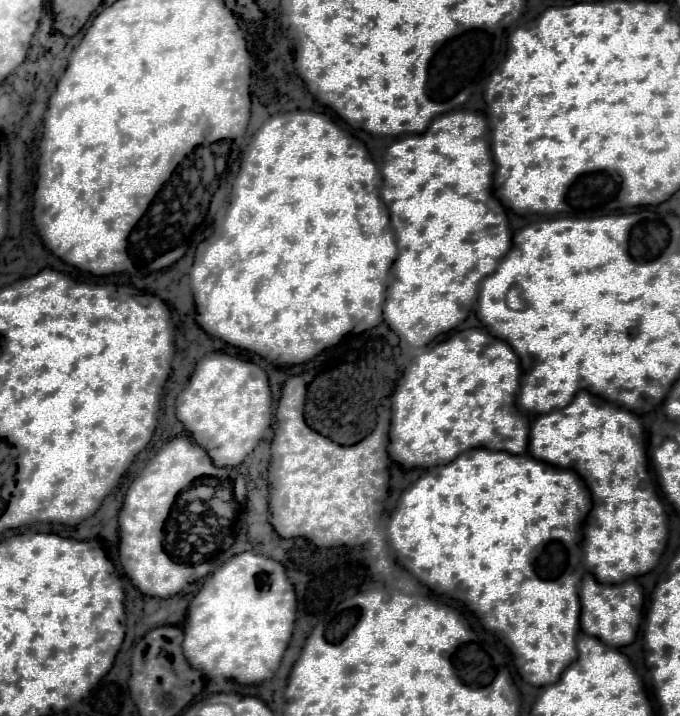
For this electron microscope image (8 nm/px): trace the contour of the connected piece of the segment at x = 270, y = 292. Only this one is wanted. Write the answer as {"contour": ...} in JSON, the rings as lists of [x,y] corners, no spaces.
{"contour":[[[286,112],[286,114],[280,114],[280,116],[274,116],[274,118],[270,118],[270,120],[268,120],[268,122],[266,122],[266,124],[264,124],[264,126],[262,126],[262,128],[260,128],[260,130],[258,130],[258,132],[256,132],[256,134],[254,134],[254,138],[252,138],[252,142],[250,142],[250,148],[248,148],[248,154],[246,154],[246,158],[244,158],[244,162],[242,162],[242,166],[240,166],[240,172],[238,172],[238,176],[236,176],[236,180],[234,180],[234,188],[232,188],[232,196],[230,196],[230,206],[228,206],[228,214],[226,214],[226,220],[224,220],[224,224],[222,224],[222,228],[218,228],[218,230],[216,230],[216,232],[214,232],[214,234],[212,234],[212,236],[210,236],[210,238],[208,238],[208,240],[204,240],[204,242],[200,242],[200,244],[198,244],[198,250],[196,250],[196,256],[194,256],[194,264],[192,264],[192,268],[190,268],[190,286],[192,286],[192,296],[194,296],[194,304],[196,304],[196,316],[194,316],[194,318],[196,318],[196,324],[198,324],[198,326],[200,326],[200,328],[202,328],[202,330],[204,330],[204,332],[206,332],[206,334],[208,334],[208,336],[212,336],[212,338],[220,338],[220,340],[222,340],[222,342],[226,342],[226,344],[230,344],[230,346],[234,346],[234,348],[240,348],[240,350],[248,350],[248,352],[254,352],[254,354],[258,354],[258,356],[262,356],[262,358],[266,358],[266,360],[268,360],[268,362],[272,362],[272,363],[271,363],[271,364],[270,364],[270,365],[273,365],[273,366],[275,366],[275,367],[278,367],[278,368],[279,368],[279,369],[282,369],[282,368],[284,368],[284,367],[287,367],[287,366],[293,366],[293,365],[301,365],[301,372],[300,372],[300,373],[299,373],[299,374],[302,374],[302,373],[303,373],[303,372],[302,372],[302,365],[305,365],[305,364],[307,364],[307,363],[309,363],[309,362],[310,362],[310,361],[312,361],[312,360],[315,360],[315,357],[316,357],[316,356],[318,356],[318,355],[319,355],[319,354],[321,354],[321,353],[322,353],[322,352],[325,352],[325,351],[327,351],[327,350],[329,350],[329,349],[330,349],[330,348],[333,348],[333,347],[335,347],[335,346],[337,346],[337,345],[339,345],[339,344],[341,344],[341,343],[342,343],[342,342],[343,342],[343,341],[344,341],[344,340],[345,340],[345,339],[348,339],[348,336],[349,336],[349,335],[361,335],[361,334],[363,334],[363,333],[364,333],[364,332],[369,332],[369,331],[370,331],[370,330],[372,330],[372,329],[374,329],[374,328],[375,328],[375,327],[377,327],[377,326],[379,326],[379,325],[380,325],[380,324],[381,324],[381,323],[383,323],[383,322],[384,322],[384,298],[386,298],[386,288],[388,288],[388,282],[390,282],[390,264],[392,264],[392,262],[394,262],[394,258],[396,258],[396,242],[394,242],[394,232],[392,232],[392,226],[390,226],[390,216],[388,216],[388,208],[386,208],[386,206],[384,206],[384,202],[382,202],[382,200],[380,200],[380,192],[378,192],[378,190],[380,190],[380,184],[382,184],[382,176],[380,176],[380,172],[378,172],[378,166],[377,166],[377,164],[376,164],[376,163],[375,163],[375,162],[372,162],[372,160],[370,160],[370,158],[368,158],[368,152],[366,152],[366,148],[364,148],[364,144],[362,144],[362,142],[360,142],[360,140],[356,140],[356,138],[352,138],[352,136],[350,136],[350,134],[346,134],[346,132],[344,132],[344,130],[342,130],[342,128],[340,128],[340,126],[338,126],[338,122],[336,122],[336,120],[332,120],[332,118],[330,118],[330,116],[326,116],[326,114],[314,114],[314,112]]]}

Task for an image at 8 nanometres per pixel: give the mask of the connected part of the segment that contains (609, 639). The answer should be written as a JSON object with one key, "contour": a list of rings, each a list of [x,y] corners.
{"contour":[[[584,576],[584,580],[580,582],[580,602],[582,602],[580,626],[584,634],[598,638],[612,648],[628,646],[634,640],[642,604],[642,588],[636,582],[600,584],[592,576]]]}

